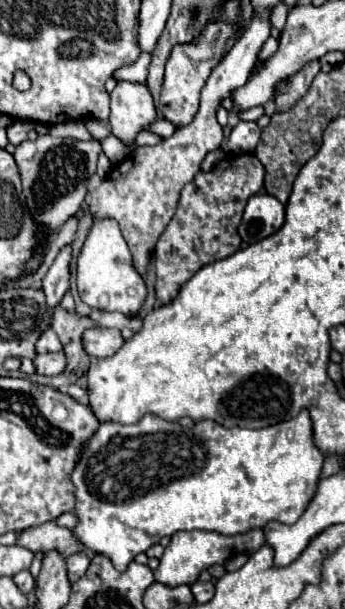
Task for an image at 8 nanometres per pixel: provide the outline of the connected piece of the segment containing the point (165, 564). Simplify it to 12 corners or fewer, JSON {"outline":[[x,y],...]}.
{"outline":[[179,531],[155,581],[193,585],[201,571],[263,545],[263,531]]}

